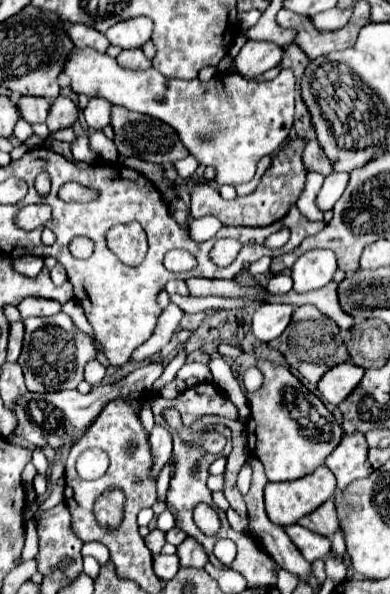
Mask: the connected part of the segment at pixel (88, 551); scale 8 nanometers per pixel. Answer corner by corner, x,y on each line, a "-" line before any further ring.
88,543
88,545
84,545
84,547
82,547
82,555
84,555
84,557
88,557
88,555
94,557
100,565
106,565
108,559
110,559
110,557
108,557
108,549
106,549
102,543

